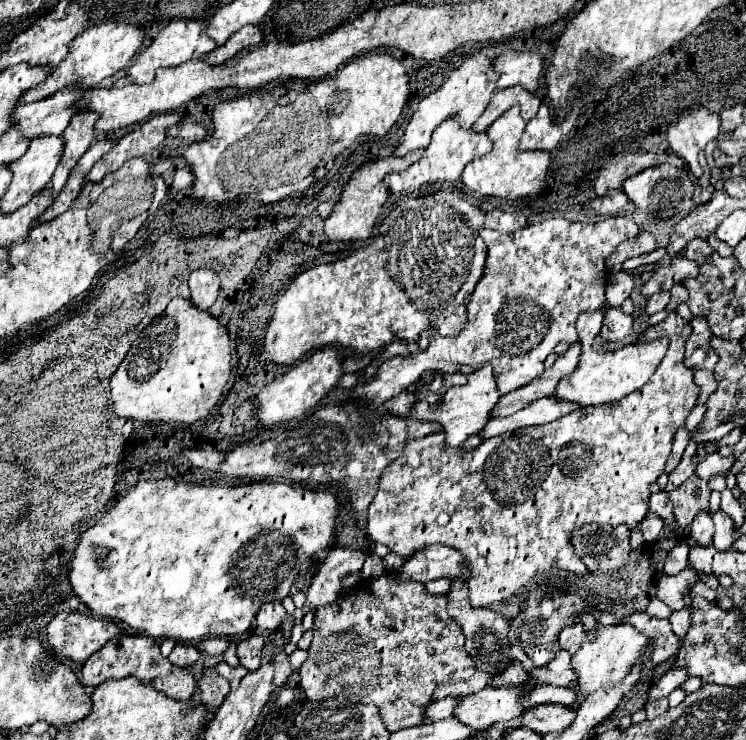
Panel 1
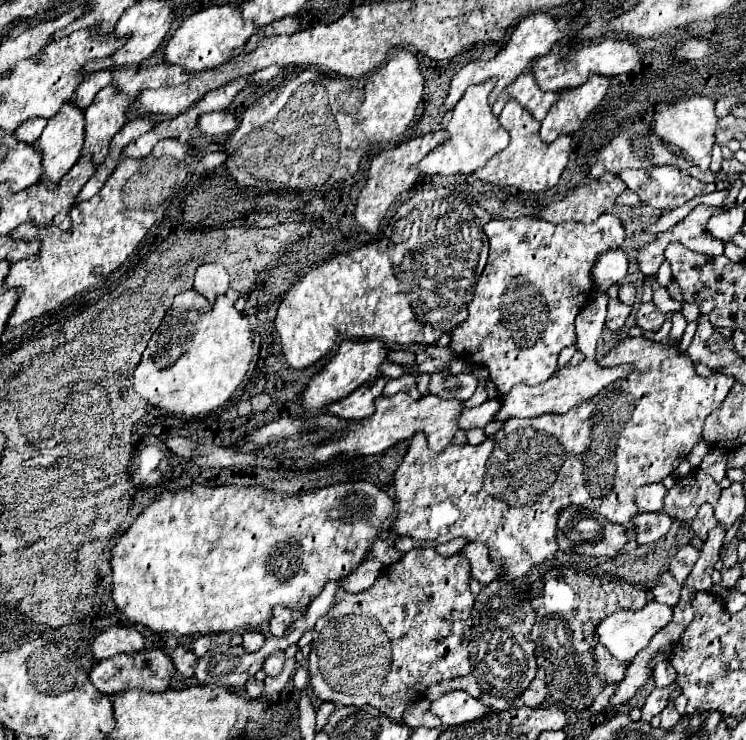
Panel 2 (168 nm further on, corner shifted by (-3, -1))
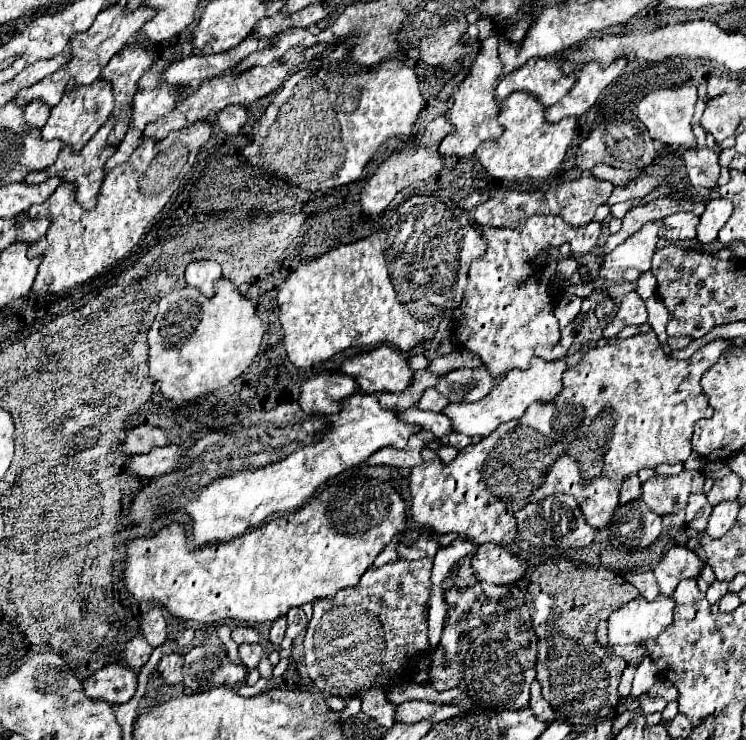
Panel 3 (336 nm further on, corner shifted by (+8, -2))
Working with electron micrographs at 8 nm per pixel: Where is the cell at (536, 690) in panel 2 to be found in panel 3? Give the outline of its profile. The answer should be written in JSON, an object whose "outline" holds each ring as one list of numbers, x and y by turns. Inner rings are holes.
{"outline":[[534,680,532,682,532,688,530,688,530,710,534,712,534,716,538,718,538,720,544,720,544,722,550,722,550,720,554,720,556,718,556,714,554,714,554,710,550,708,550,704,542,698,542,694,540,694,540,682,538,680]]}

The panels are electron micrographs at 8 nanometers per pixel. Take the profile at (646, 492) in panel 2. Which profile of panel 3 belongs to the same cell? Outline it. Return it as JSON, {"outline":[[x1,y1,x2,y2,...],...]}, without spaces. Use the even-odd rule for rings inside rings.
{"outline":[[632,474,632,476,628,476,626,480,624,480,624,484,622,484,622,488,620,488,620,504,628,504,628,502,636,502,636,500,640,500,640,490,642,490,642,482,638,480,638,476,636,474]]}

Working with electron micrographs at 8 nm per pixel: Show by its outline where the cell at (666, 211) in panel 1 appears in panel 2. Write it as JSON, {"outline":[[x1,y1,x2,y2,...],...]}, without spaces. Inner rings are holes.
{"outline":[[669,165,635,169,635,171,629,169,621,171,619,177,633,193,641,197,643,205,663,213,691,201,693,197,701,195,705,189,705,183,693,179,687,171]]}

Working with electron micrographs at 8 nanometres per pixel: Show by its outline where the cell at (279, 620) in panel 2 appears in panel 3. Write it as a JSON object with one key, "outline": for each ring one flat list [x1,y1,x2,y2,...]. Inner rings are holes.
{"outline":[[278,618,270,628,270,642,280,644,284,640,284,632,286,632,286,618]]}

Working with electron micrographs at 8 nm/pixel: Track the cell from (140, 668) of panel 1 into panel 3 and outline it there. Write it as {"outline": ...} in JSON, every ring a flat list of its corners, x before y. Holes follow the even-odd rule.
{"outline":[[108,664,82,682,88,698,106,700,108,704,128,702,138,690,138,674,120,664]]}

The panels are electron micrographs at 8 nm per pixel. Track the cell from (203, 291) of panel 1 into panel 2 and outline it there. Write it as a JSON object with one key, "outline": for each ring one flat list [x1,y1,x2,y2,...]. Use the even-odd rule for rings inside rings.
{"outline":[[217,263,199,265,195,271,195,289,213,301,219,293,225,293,229,289,229,273,223,265]]}

